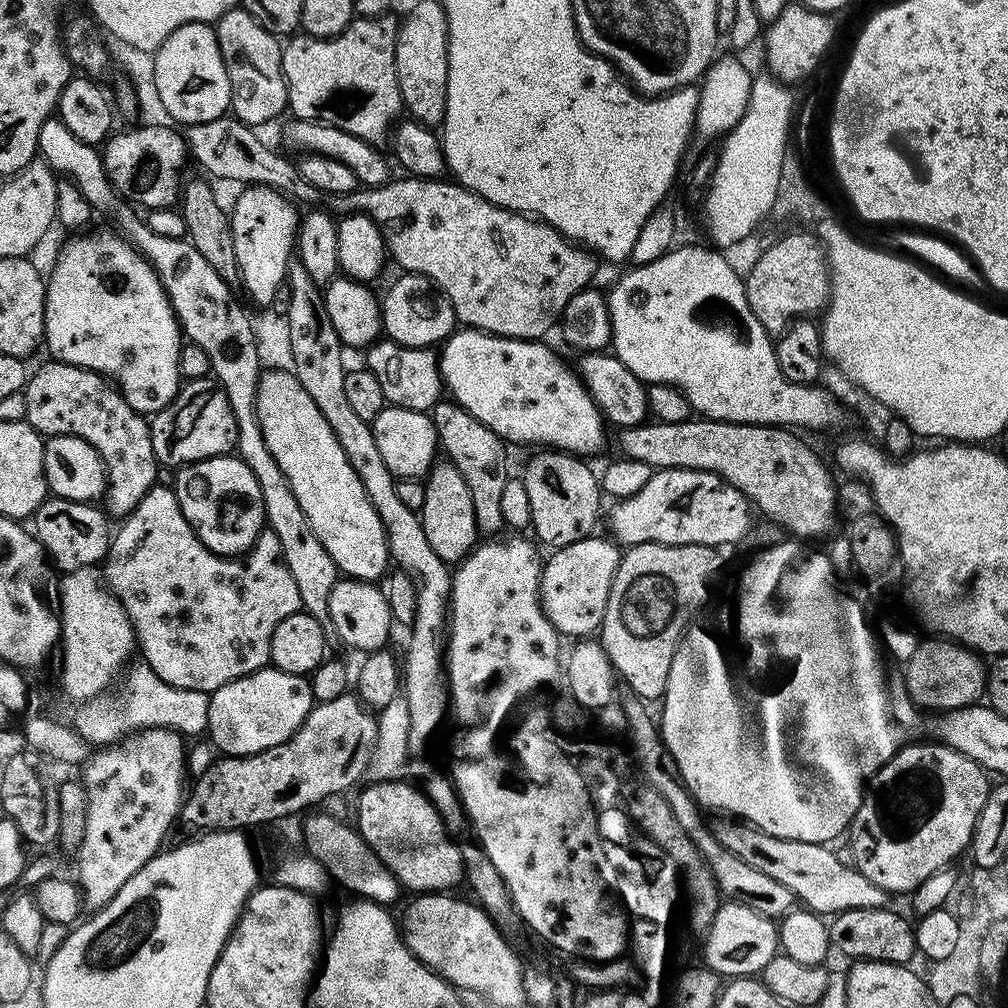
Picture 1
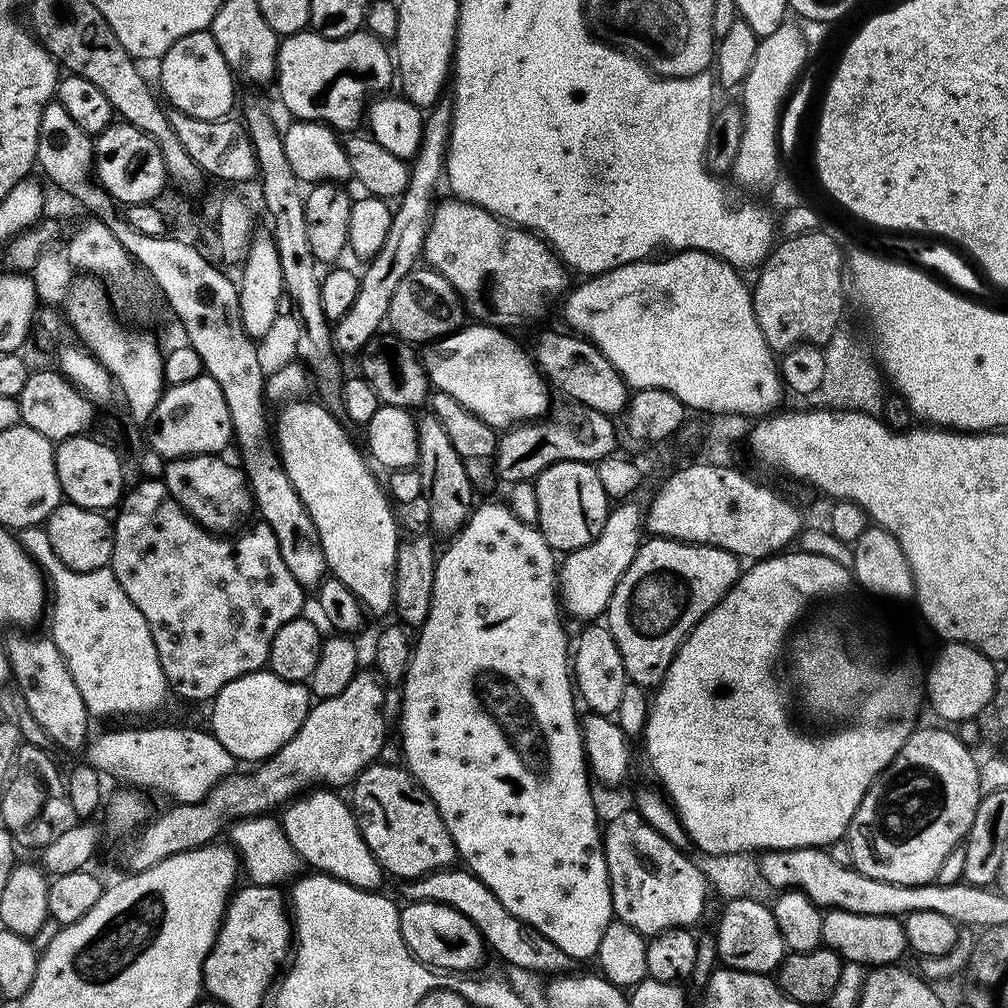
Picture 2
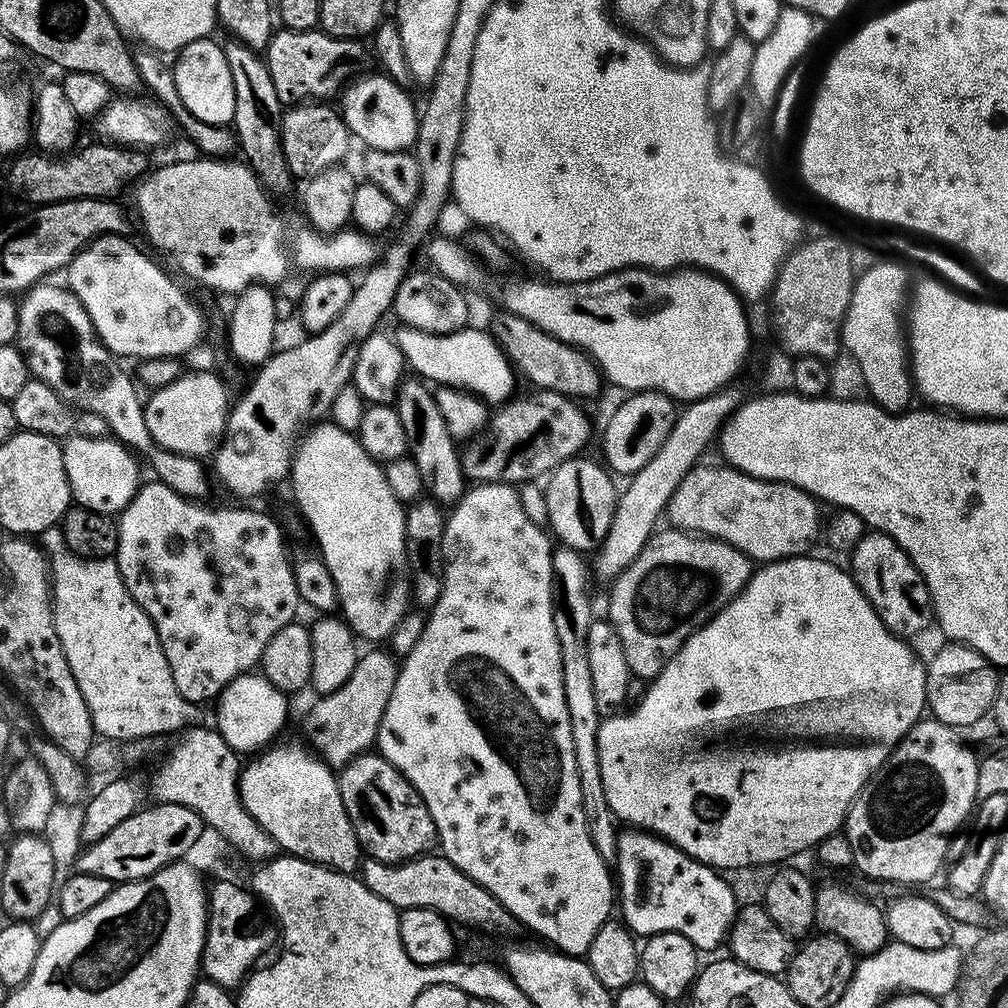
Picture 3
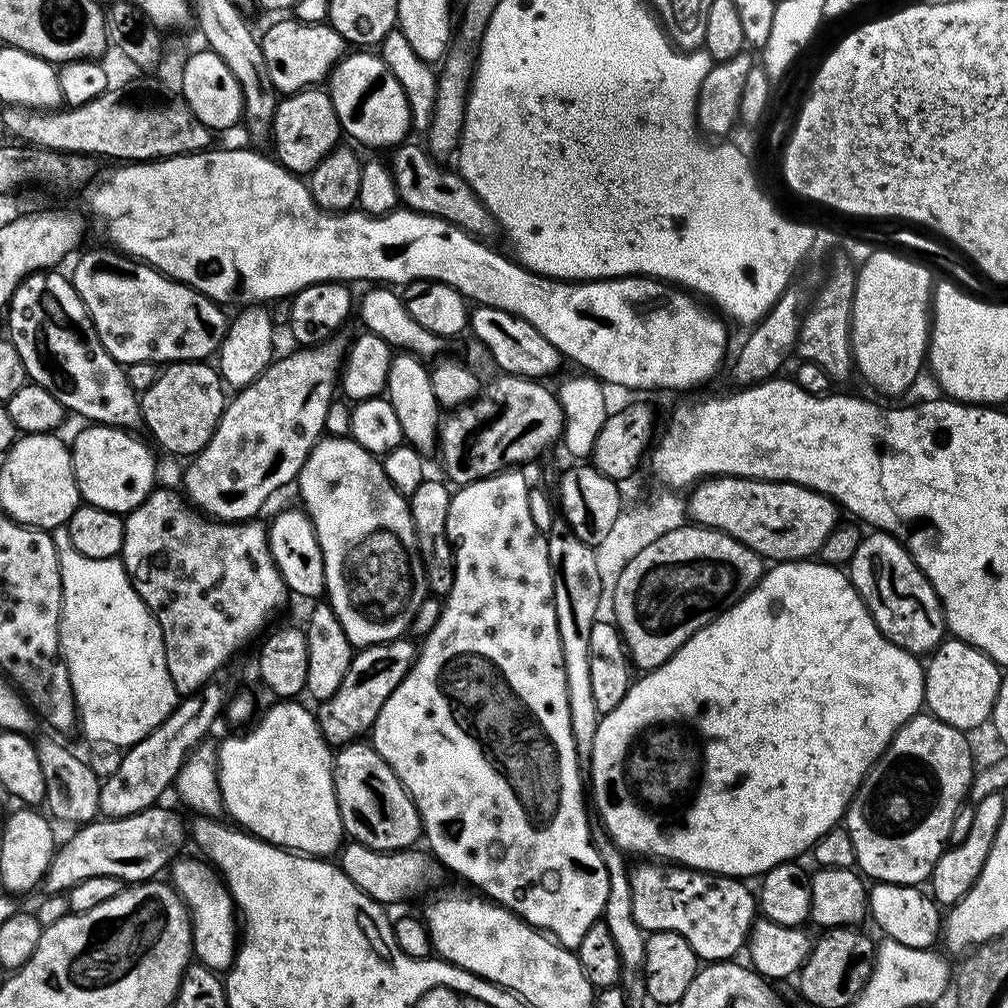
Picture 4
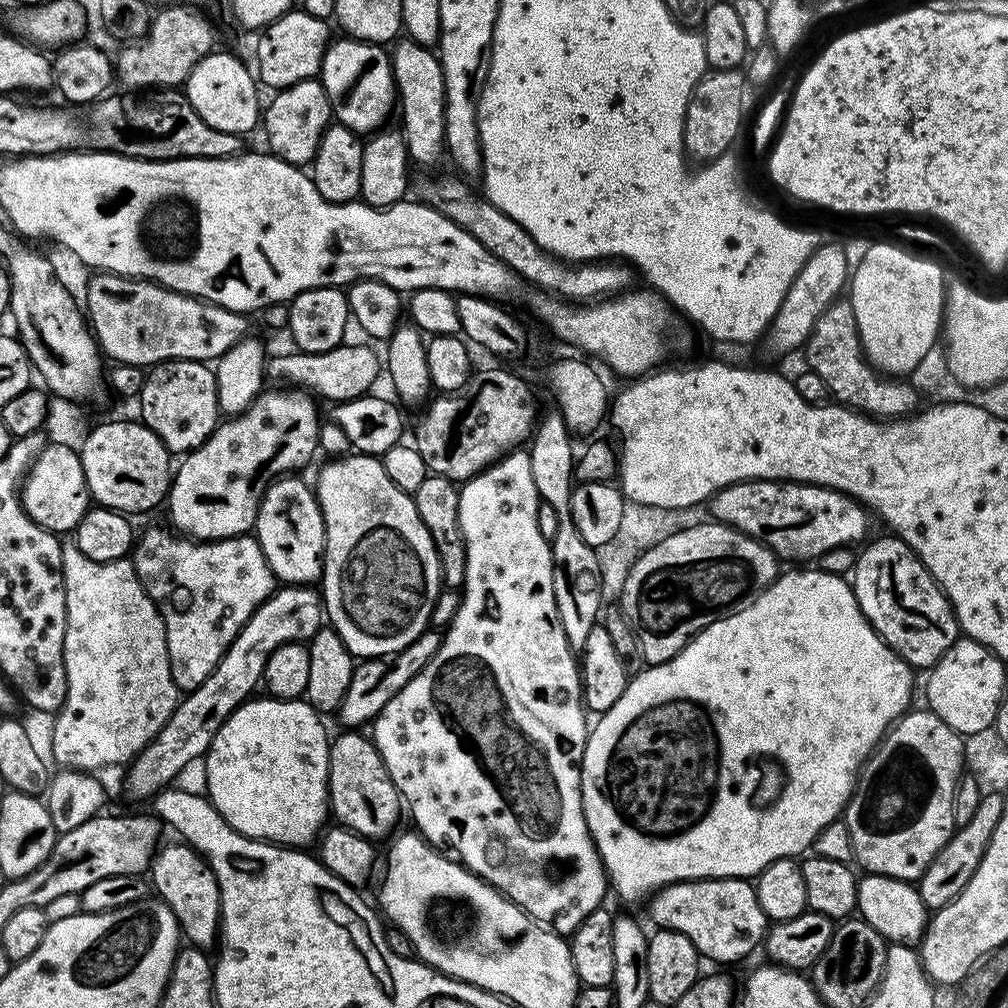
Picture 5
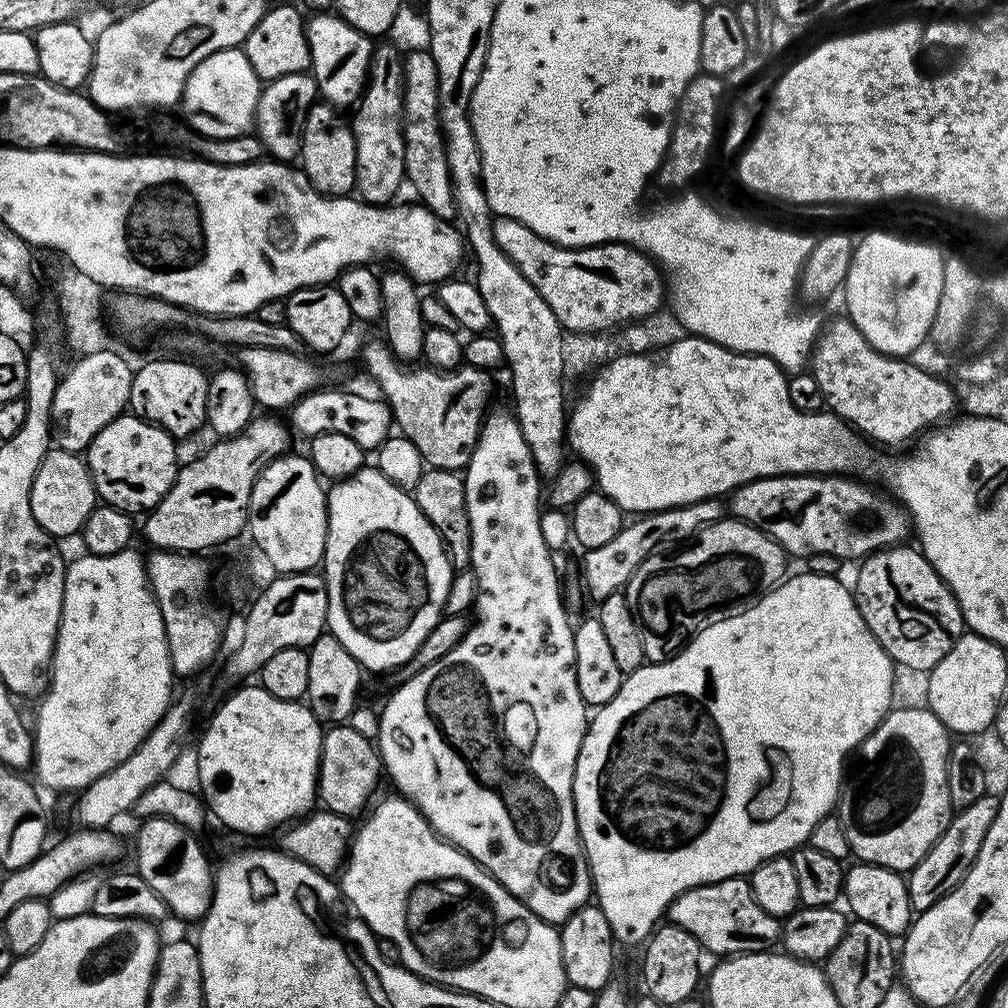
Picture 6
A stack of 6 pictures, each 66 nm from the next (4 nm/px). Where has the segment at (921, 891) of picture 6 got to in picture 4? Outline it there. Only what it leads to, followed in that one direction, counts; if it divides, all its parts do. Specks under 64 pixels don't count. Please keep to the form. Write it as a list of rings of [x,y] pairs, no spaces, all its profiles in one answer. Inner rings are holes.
[[[996,792],[974,804],[974,822],[971,823],[967,837],[956,847],[945,847],[938,858],[930,877],[930,895],[937,905],[951,906],[958,903],[974,886],[974,882],[982,874],[982,866],[986,866],[986,858],[990,858],[990,850],[994,846],[994,838],[1002,826],[1002,814],[1006,811],[1004,796]]]

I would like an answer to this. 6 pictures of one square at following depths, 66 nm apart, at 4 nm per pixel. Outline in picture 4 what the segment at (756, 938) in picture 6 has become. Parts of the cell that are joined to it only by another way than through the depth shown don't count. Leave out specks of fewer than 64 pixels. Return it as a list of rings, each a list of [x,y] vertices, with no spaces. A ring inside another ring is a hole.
[[[640,862],[629,875],[630,898],[632,899],[633,920],[645,933],[677,932],[690,942],[697,957],[704,962],[731,960],[739,948],[747,945],[752,924],[758,919],[758,900],[747,888],[743,879],[734,876],[718,876],[700,872],[697,868],[669,866],[664,862]]]

